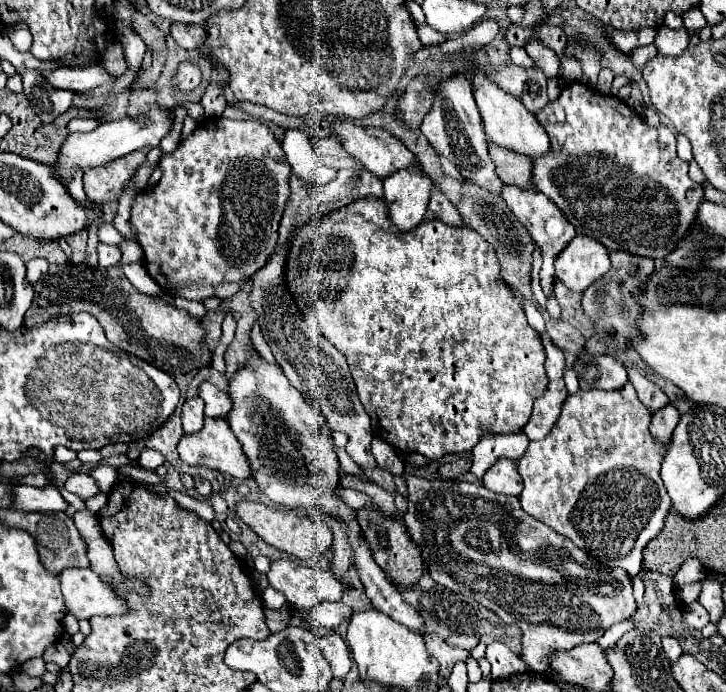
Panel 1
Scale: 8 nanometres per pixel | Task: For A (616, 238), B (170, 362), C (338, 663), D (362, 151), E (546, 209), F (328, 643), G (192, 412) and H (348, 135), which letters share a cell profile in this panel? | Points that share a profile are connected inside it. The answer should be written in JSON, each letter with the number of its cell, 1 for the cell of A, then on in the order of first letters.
{"A":1,"B":2,"C":3,"D":4,"E":5,"F":3,"G":6,"H":4}

